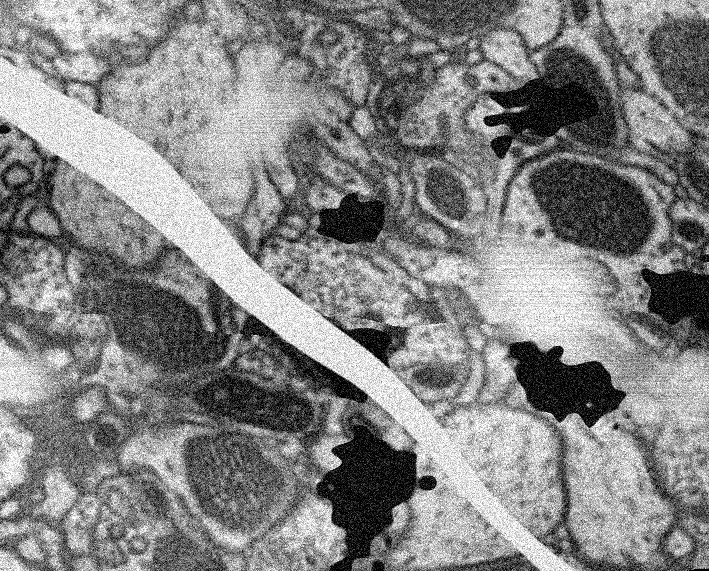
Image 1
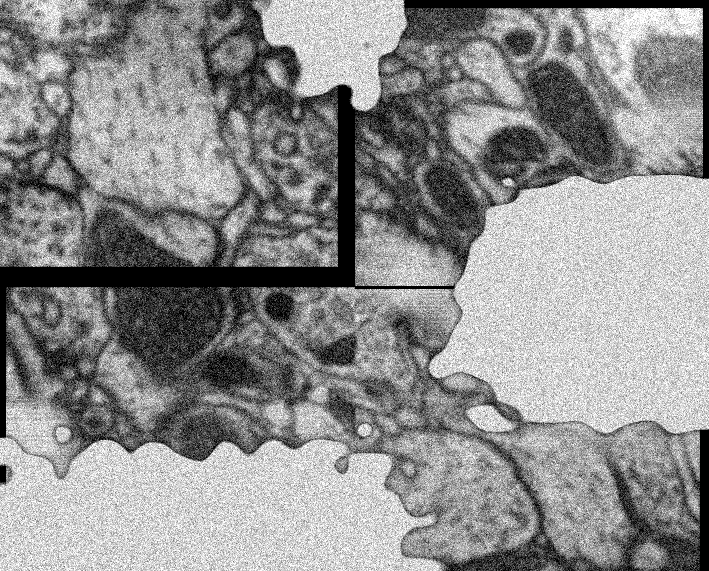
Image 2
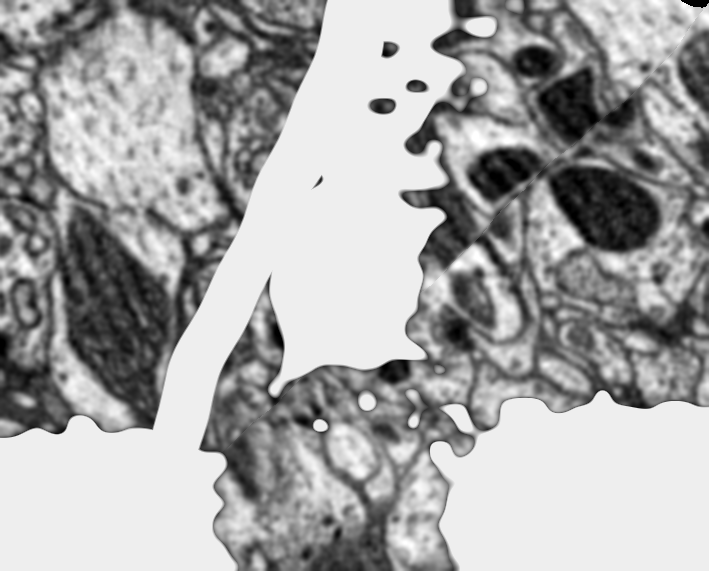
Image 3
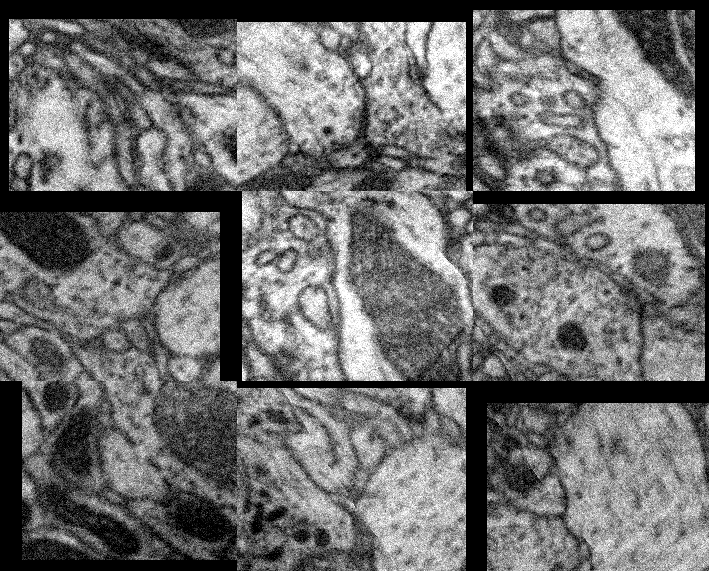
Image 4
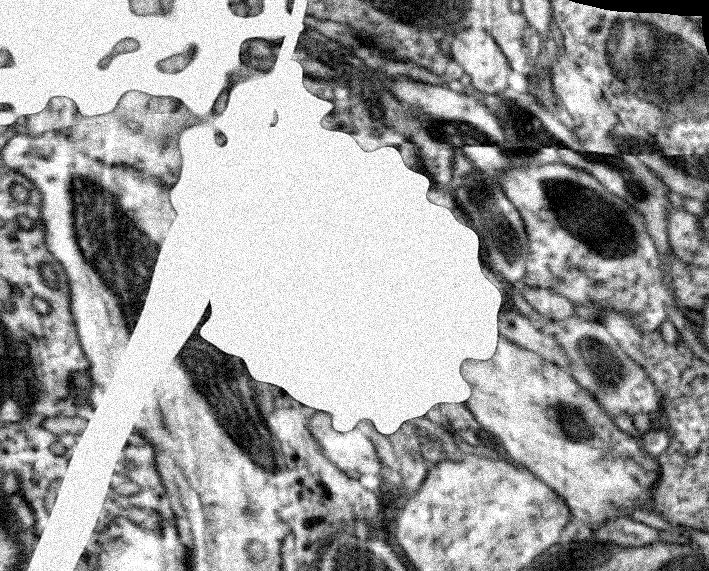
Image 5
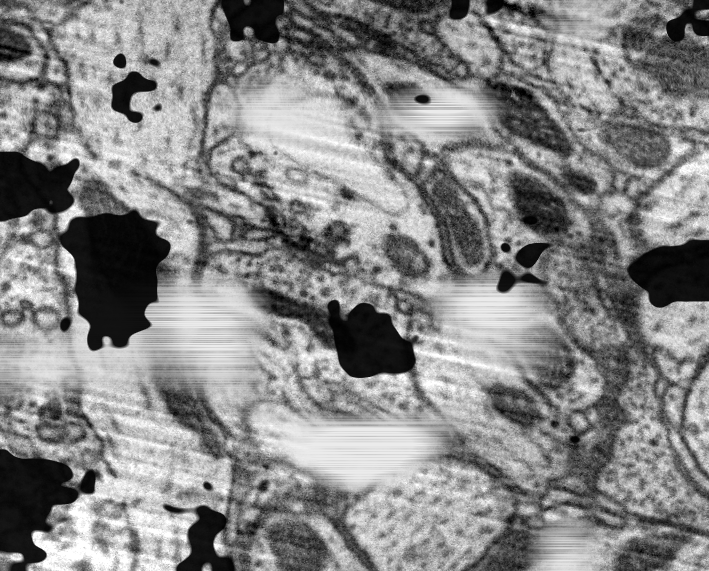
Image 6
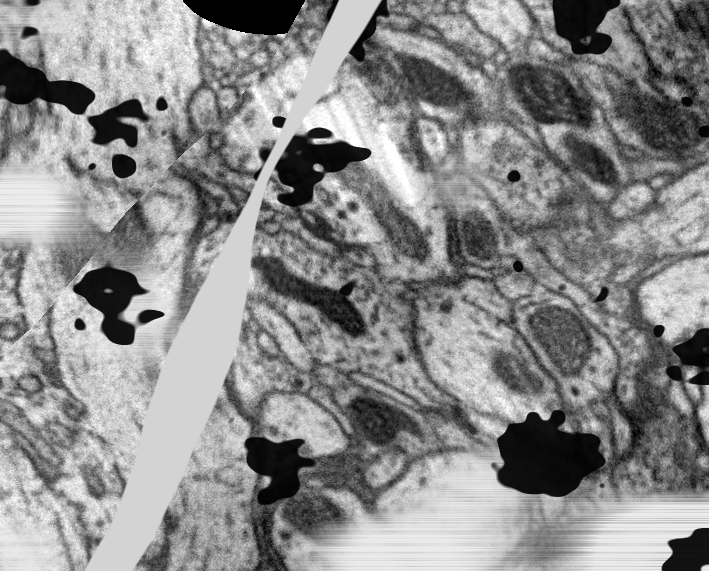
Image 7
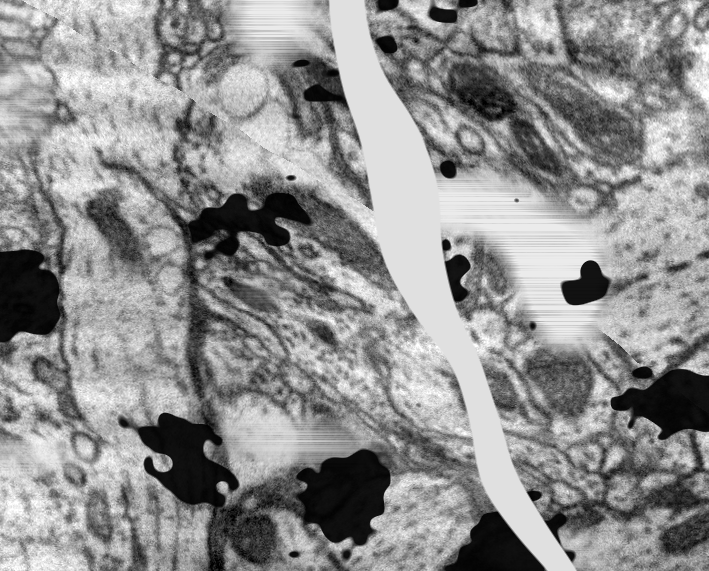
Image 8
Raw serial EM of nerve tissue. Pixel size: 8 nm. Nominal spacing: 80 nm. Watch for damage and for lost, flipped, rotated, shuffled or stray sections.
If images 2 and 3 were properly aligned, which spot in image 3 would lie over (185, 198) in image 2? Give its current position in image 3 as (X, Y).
(165, 214)

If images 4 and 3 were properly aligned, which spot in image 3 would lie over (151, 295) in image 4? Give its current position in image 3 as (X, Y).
(694, 272)

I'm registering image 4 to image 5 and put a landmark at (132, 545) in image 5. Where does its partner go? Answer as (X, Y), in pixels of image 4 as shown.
(561, 176)

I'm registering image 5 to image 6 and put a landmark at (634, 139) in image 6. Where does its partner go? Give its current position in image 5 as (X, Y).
(629, 146)

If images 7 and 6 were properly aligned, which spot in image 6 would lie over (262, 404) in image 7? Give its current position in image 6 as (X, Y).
(231, 410)

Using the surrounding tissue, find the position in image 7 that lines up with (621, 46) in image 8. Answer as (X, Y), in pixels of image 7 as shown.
(690, 42)

